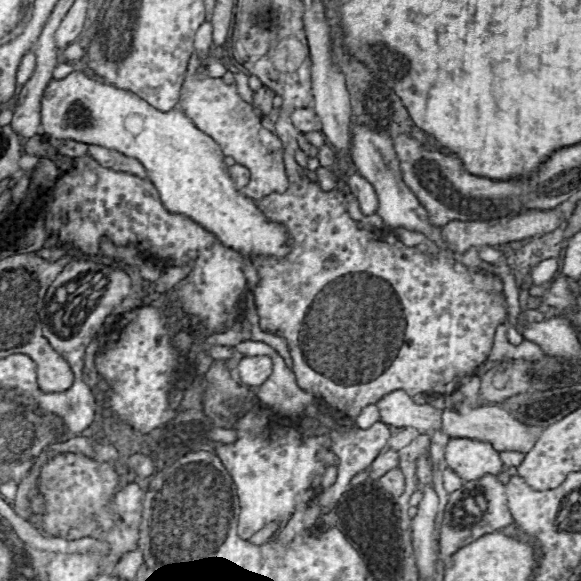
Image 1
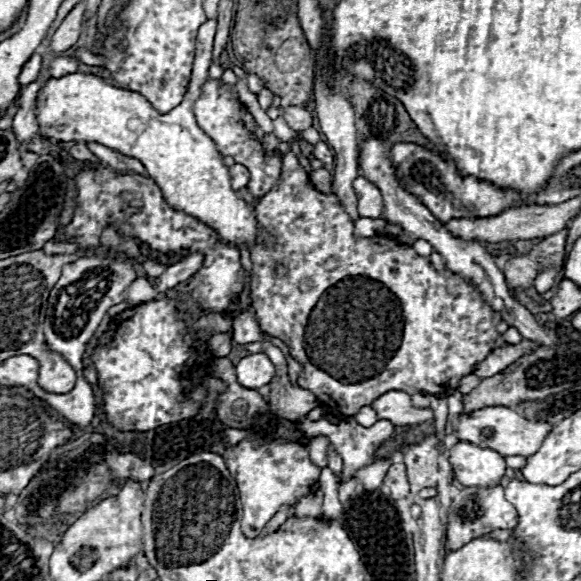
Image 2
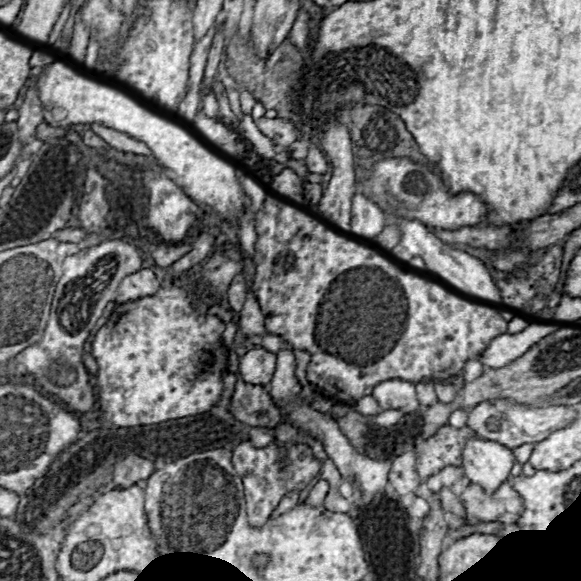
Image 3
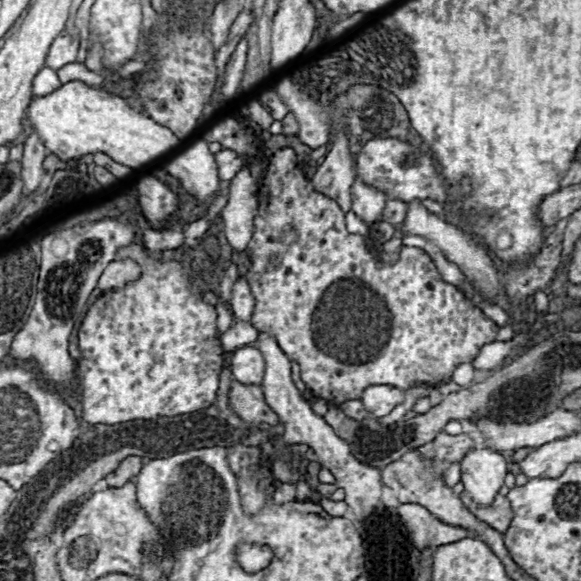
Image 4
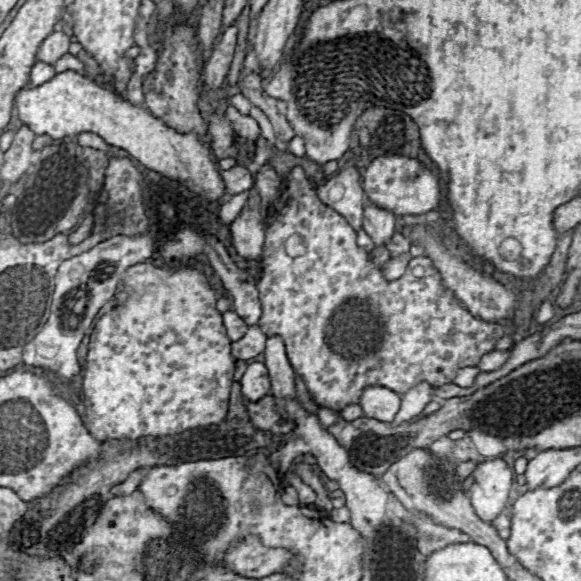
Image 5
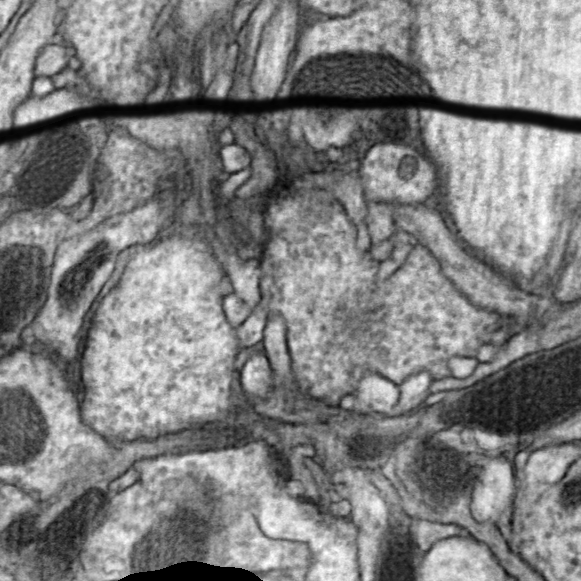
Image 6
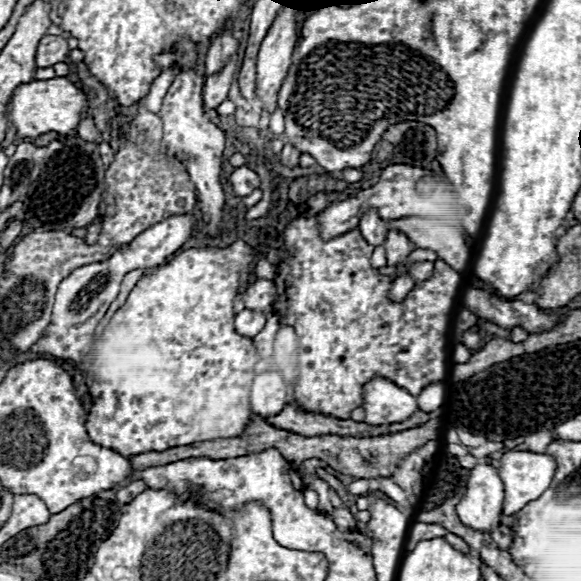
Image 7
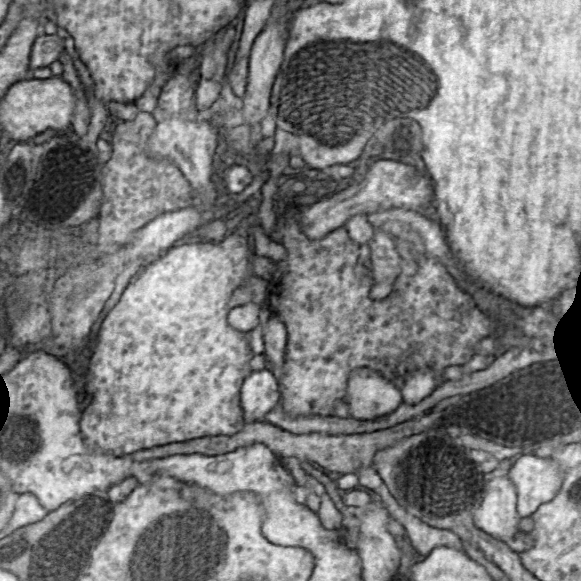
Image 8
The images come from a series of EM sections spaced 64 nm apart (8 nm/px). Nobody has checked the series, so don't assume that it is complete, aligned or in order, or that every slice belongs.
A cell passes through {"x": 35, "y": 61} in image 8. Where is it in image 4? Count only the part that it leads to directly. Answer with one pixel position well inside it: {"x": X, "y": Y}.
{"x": 64, "y": 50}

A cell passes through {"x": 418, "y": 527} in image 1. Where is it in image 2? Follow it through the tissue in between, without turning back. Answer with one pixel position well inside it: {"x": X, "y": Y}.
{"x": 428, "y": 541}

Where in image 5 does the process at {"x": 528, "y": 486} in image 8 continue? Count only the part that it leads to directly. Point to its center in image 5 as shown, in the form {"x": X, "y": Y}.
{"x": 550, "y": 469}

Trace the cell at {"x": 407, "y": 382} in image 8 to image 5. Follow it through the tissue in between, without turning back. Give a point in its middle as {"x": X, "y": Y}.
{"x": 412, "y": 404}

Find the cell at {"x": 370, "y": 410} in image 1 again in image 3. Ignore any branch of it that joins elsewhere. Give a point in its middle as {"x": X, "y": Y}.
{"x": 367, "y": 406}

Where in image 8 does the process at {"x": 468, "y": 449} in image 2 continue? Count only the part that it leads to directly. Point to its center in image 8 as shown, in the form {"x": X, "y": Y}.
{"x": 499, "y": 516}

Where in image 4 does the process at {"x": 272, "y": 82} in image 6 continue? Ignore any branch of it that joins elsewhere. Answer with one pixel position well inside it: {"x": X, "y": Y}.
{"x": 293, "y": 26}

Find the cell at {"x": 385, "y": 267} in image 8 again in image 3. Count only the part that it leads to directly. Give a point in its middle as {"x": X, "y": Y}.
{"x": 368, "y": 220}

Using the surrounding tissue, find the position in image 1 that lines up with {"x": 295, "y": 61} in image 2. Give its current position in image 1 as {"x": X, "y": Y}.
{"x": 295, "y": 61}

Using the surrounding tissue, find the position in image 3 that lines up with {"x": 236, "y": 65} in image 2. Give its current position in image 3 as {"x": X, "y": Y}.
{"x": 227, "y": 84}

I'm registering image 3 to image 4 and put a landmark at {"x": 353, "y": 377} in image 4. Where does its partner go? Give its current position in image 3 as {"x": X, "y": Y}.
{"x": 362, "y": 370}

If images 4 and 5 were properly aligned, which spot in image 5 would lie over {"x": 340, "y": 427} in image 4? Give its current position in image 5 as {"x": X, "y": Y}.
{"x": 343, "y": 432}

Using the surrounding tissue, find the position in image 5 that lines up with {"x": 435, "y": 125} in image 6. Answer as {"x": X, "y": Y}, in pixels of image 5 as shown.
{"x": 436, "y": 143}

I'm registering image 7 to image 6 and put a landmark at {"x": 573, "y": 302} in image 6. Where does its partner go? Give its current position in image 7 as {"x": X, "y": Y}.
{"x": 556, "y": 307}

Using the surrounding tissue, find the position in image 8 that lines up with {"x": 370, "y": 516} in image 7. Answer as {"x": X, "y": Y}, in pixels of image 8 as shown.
{"x": 355, "y": 511}

